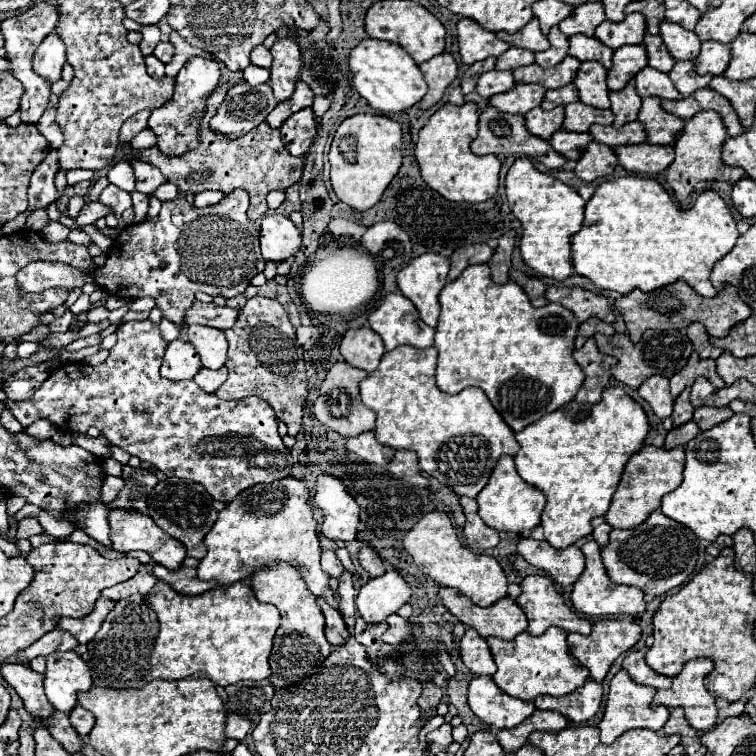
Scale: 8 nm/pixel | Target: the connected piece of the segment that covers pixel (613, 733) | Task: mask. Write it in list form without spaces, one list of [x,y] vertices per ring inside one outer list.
[[[620,670],[612,680],[610,680],[610,692],[604,708],[604,716],[600,720],[600,742],[602,744],[612,744],[620,734],[632,730],[632,728],[648,728],[648,730],[662,730],[670,712],[664,706],[652,708],[652,698],[656,694],[656,688],[652,686],[642,686],[636,684],[626,670]]]

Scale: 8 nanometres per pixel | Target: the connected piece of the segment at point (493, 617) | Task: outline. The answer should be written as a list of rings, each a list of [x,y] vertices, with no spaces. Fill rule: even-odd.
[[[440,588],[440,600],[462,624],[472,626],[484,638],[498,636],[502,640],[514,640],[528,626],[526,614],[510,596],[498,600],[492,608],[480,608],[458,590]]]

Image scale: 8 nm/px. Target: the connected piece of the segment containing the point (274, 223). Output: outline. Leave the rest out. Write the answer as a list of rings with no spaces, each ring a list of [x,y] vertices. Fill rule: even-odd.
[[[268,214],[262,220],[260,246],[266,262],[284,262],[302,248],[302,234],[284,214]]]

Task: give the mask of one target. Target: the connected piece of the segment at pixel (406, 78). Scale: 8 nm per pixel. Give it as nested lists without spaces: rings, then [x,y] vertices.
[[[374,38],[362,40],[350,52],[350,72],[354,76],[354,86],[358,94],[380,114],[392,114],[412,108],[424,98],[428,90],[426,80],[414,58],[394,42],[382,42]]]

